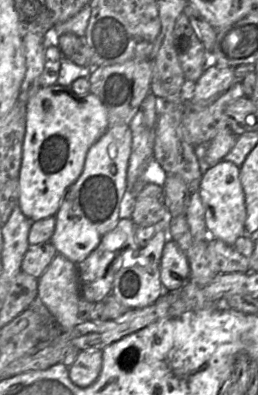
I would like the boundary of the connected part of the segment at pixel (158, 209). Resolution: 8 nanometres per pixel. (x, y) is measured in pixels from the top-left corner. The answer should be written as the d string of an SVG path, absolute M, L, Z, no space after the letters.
M146 184L136 195L130 219L138 226L157 225L168 217L163 186Z

